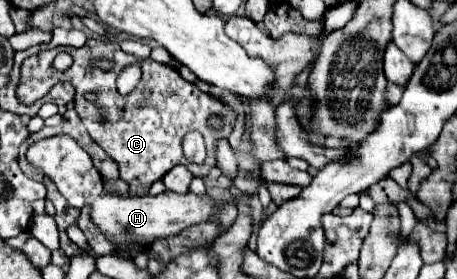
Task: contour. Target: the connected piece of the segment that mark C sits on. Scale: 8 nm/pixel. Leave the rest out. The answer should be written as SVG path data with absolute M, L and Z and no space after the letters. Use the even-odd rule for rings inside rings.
M89 39L79 49L75 49L75 47L63 47L63 49L73 55L73 65L63 73L53 69L53 57L59 53L59 47L39 51L37 55L31 55L23 61L21 79L17 85L17 99L19 99L19 103L33 105L43 95L47 95L55 83L69 81L77 91L75 111L79 113L79 117L81 117L85 129L89 131L89 135L93 137L93 141L99 143L107 151L107 155L119 165L121 179L129 185L131 197L147 195L153 181L161 179L165 175L165 171L173 169L175 165L185 165L195 177L207 177L207 173L213 167L217 167L215 151L217 151L219 139L215 139L215 133L207 127L207 117L217 113L217 115L223 115L231 125L235 125L237 111L231 105L223 103L221 99L217 99L209 93L203 93L201 89L197 89L195 83L185 81L179 75L179 71L175 71L173 67L169 67L165 63L157 63L153 59L137 59L135 55L121 51L119 45L115 45L115 43ZM97 59L111 61L111 69L103 71L101 67L93 65L93 61L97 61ZM135 61L143 69L141 83L129 95L121 95L115 87L115 79L125 65L135 63ZM87 91L97 91L99 97L95 103L85 99ZM189 131L199 131L205 137L207 159L201 165L189 163L183 155L181 141L183 141L183 135Z

